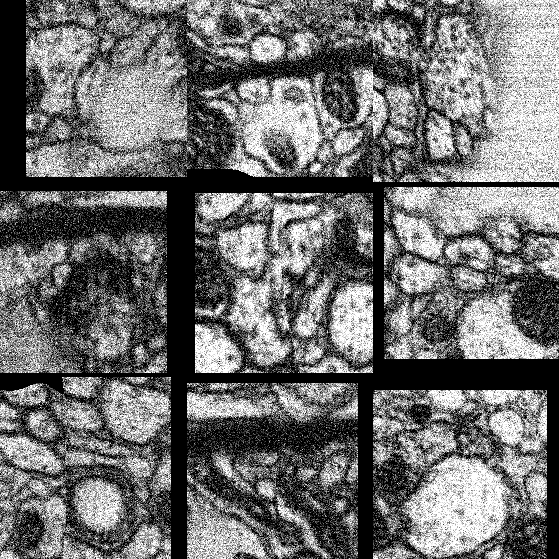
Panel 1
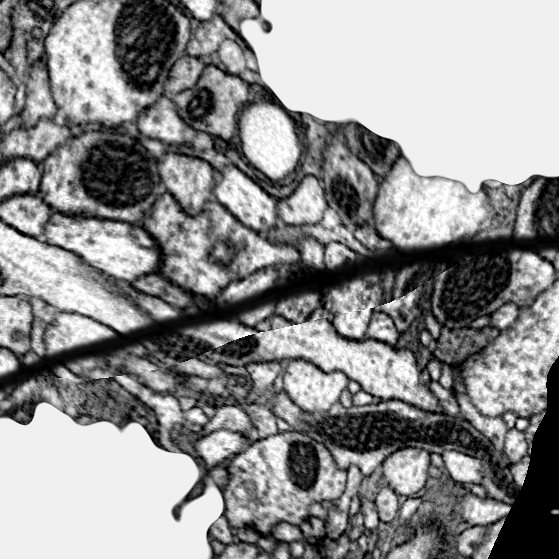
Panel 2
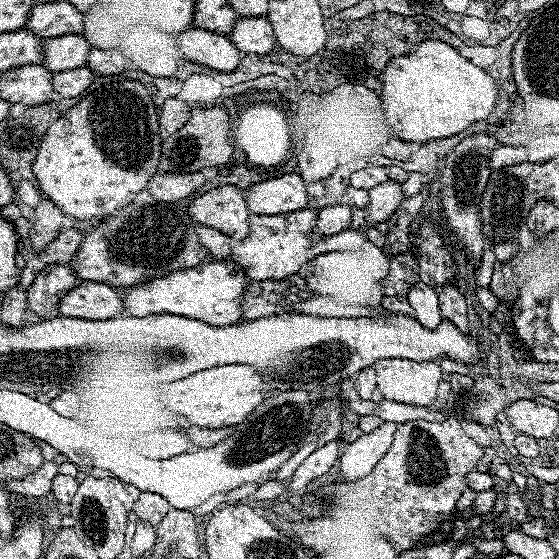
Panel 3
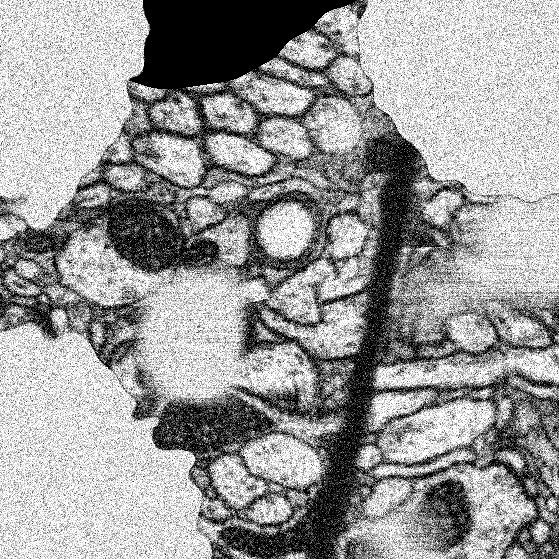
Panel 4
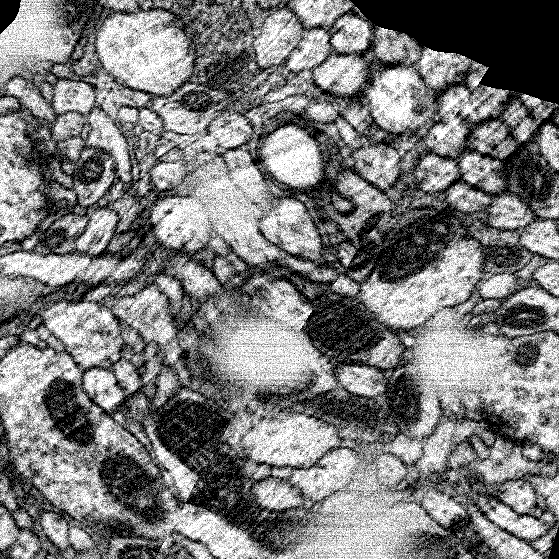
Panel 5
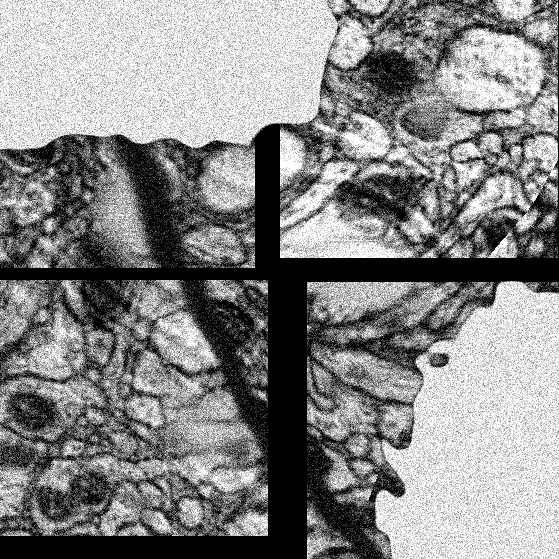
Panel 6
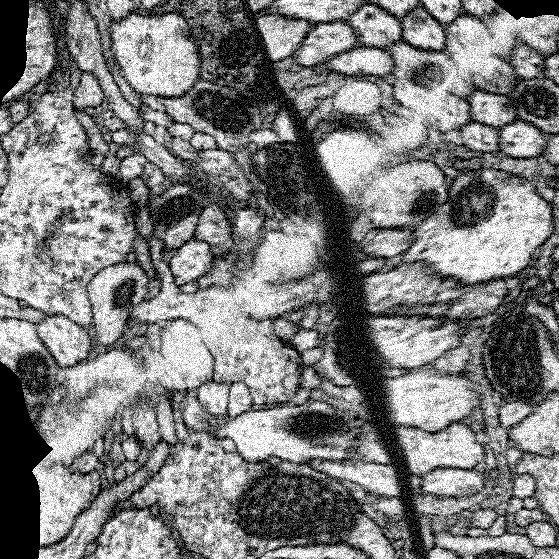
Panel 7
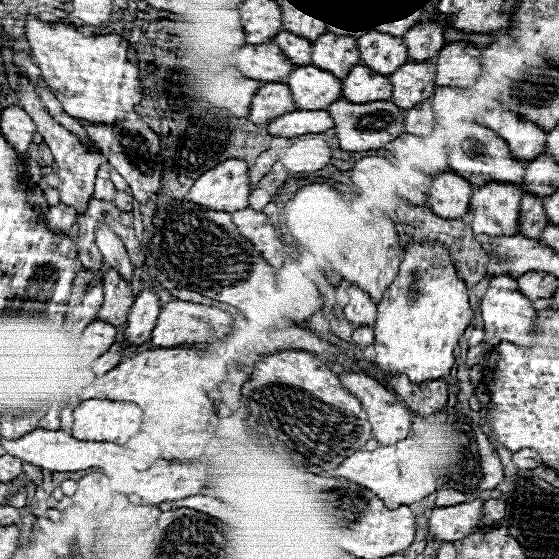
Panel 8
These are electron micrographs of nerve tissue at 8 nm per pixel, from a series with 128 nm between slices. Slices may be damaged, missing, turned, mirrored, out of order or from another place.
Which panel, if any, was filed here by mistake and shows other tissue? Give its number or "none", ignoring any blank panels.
none

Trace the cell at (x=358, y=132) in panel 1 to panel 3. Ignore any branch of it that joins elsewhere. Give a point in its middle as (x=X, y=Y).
(x=145, y=538)

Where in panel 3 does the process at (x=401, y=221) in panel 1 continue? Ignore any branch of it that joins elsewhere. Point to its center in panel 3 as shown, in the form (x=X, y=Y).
(x=4, y=52)

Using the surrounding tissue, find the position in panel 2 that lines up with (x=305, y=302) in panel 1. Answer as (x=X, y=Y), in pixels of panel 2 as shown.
(x=205, y=302)

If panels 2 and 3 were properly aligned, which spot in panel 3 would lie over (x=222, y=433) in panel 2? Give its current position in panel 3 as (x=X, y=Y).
(x=343, y=458)

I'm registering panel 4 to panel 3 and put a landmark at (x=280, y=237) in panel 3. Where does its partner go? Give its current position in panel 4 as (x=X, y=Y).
(x=336, y=321)

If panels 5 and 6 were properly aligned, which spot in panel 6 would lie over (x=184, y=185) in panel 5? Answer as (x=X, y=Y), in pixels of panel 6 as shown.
(x=374, y=226)

